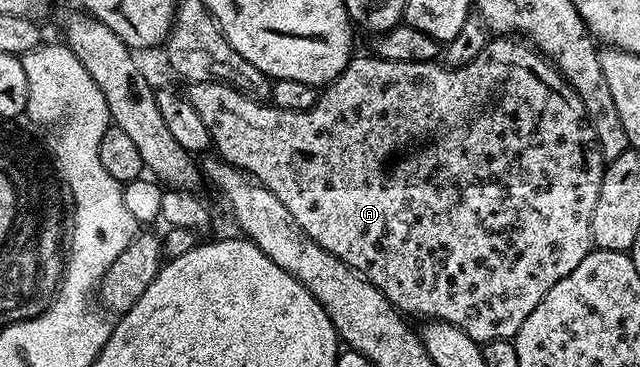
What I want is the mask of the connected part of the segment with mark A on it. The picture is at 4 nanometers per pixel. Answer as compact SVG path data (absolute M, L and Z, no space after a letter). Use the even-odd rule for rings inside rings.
M517 37L490 38L473 61L459 68L437 61L391 61L372 54L360 55L350 59L343 73L339 73L332 83L325 84L315 105L306 111L279 109L268 102L249 99L226 83L190 83L187 97L191 105L195 105L195 113L203 117L203 125L207 125L215 151L217 147L216 154L275 193L291 212L291 217L299 221L307 237L323 245L327 253L335 253L335 257L371 281L371 285L380 289L398 311L409 317L422 315L425 321L455 325L482 345L496 339L513 339L519 333L519 325L523 325L531 309L543 301L551 285L563 281L563 277L567 277L567 273L571 273L593 247L591 213L595 213L595 201L599 201L599 185L606 164L601 158L597 134L589 123L583 101L536 47Z

